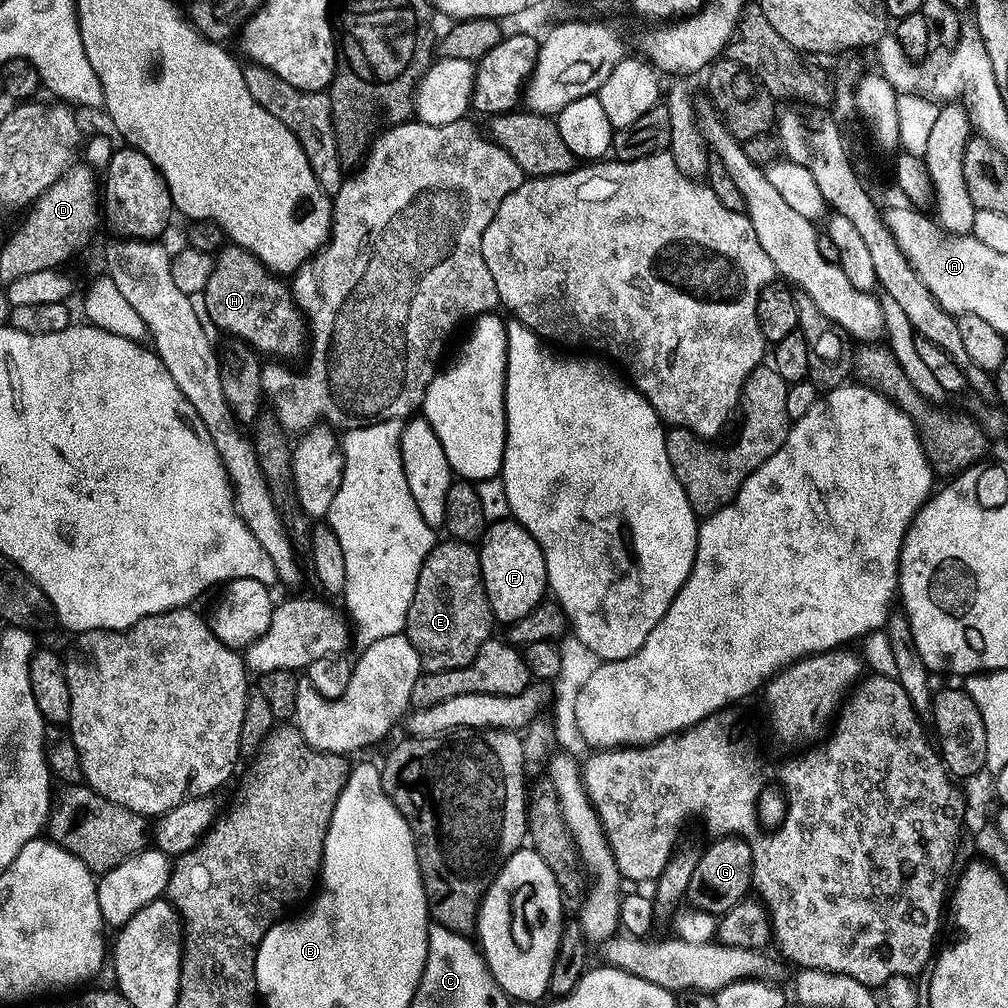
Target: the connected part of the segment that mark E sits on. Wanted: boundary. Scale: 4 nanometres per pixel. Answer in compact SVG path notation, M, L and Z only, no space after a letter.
M439 541L423 560L407 611L404 635L419 655L423 673L442 673L469 665L493 632L494 617L481 578L479 551L467 541Z

